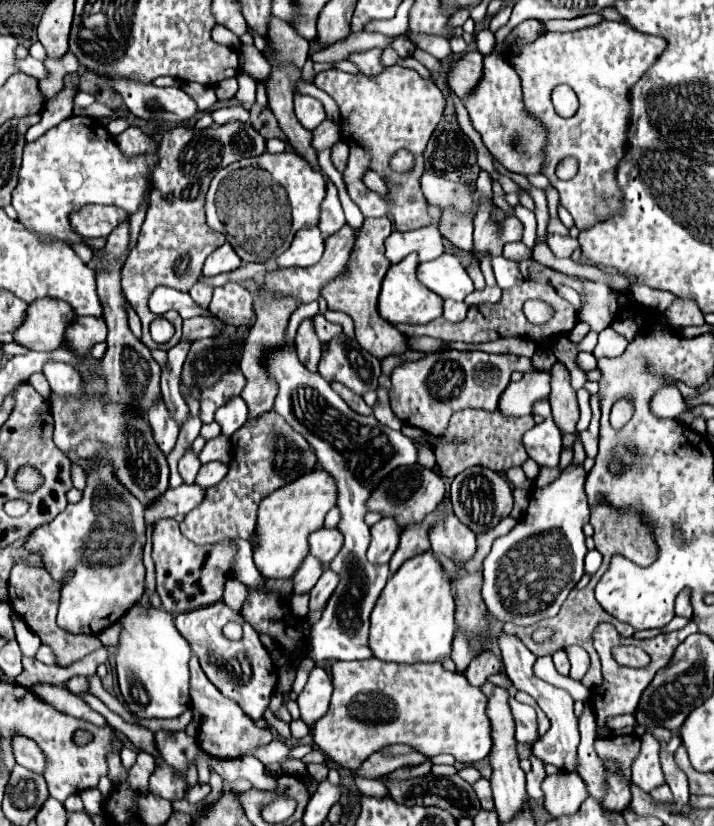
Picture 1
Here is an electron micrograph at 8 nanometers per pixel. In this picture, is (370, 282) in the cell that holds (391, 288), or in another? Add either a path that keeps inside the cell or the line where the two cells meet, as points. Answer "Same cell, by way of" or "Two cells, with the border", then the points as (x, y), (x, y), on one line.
Two cells, with the border (392, 265), (383, 278), (379, 299), (377, 300), (377, 310), (381, 318), (396, 325)

